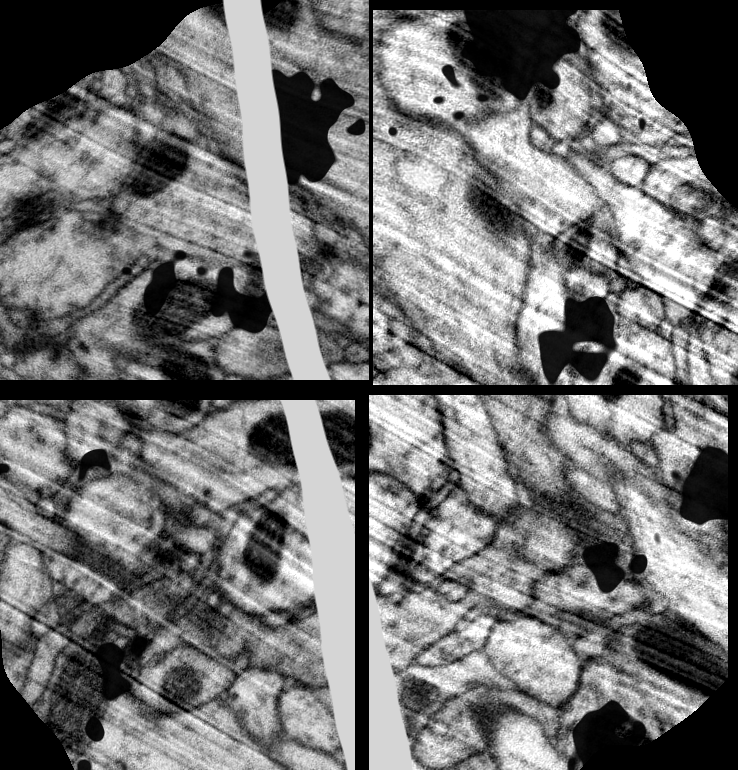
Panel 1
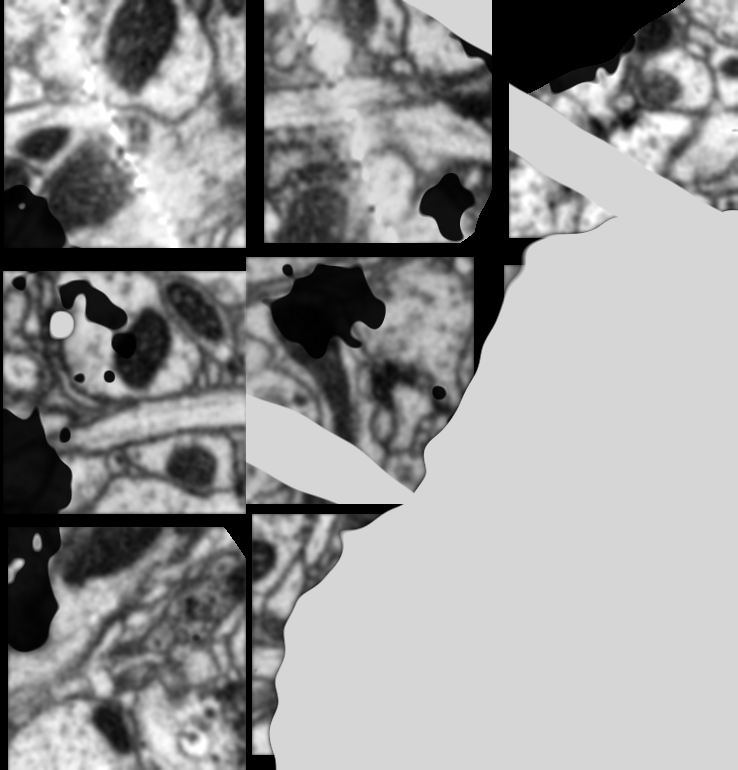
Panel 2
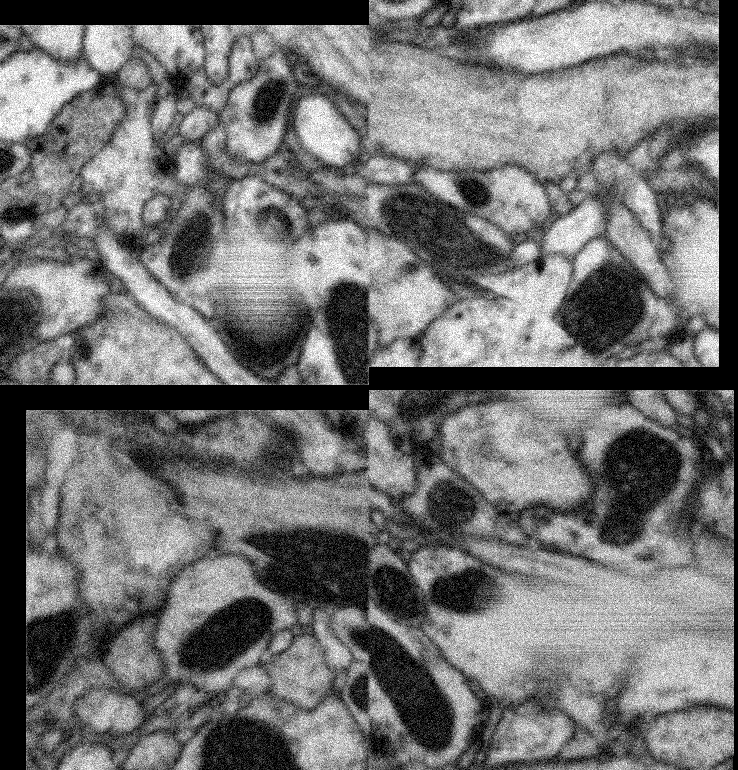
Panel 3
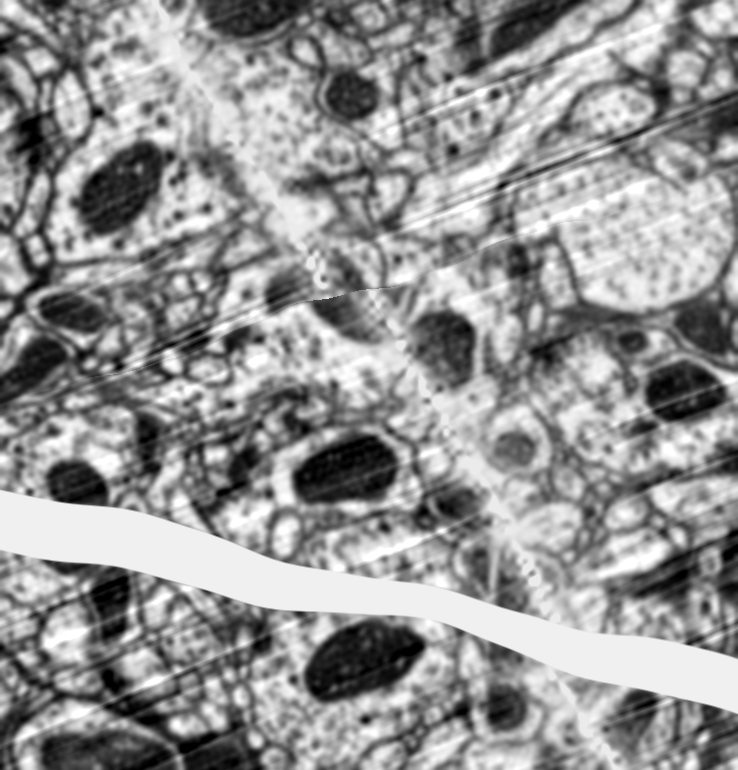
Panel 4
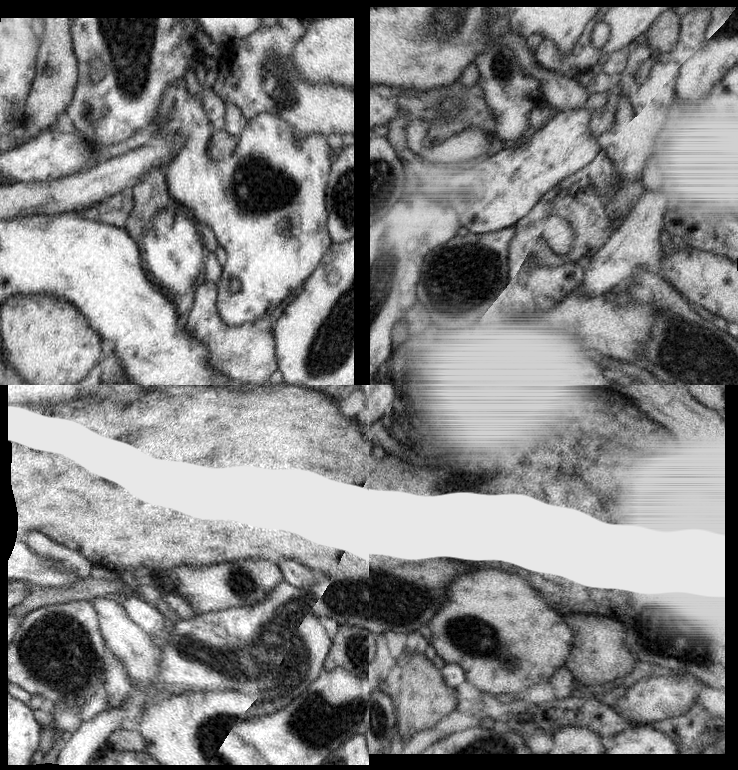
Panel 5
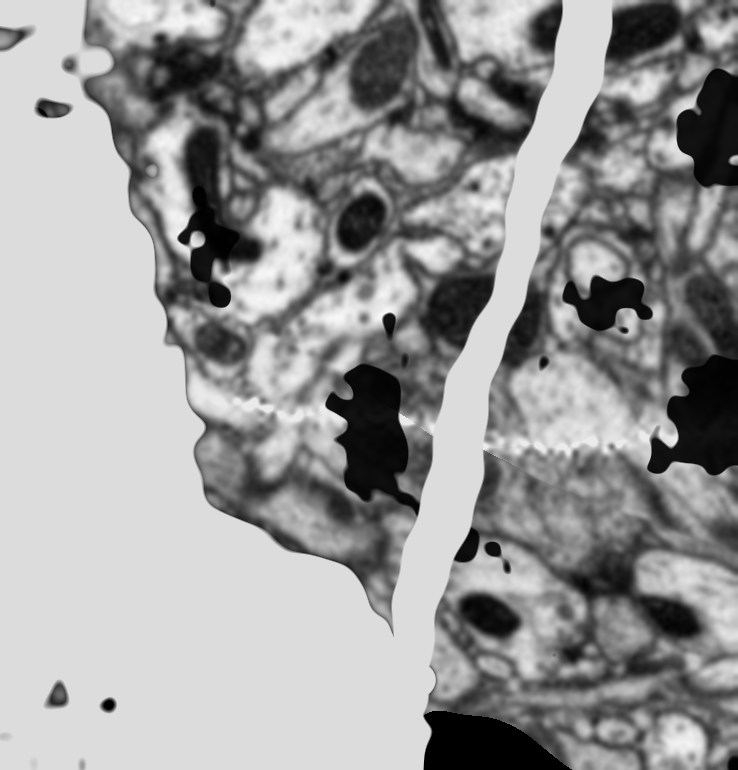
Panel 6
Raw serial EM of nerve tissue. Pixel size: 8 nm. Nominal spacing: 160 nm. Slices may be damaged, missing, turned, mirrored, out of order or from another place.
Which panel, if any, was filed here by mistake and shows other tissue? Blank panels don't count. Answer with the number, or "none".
4

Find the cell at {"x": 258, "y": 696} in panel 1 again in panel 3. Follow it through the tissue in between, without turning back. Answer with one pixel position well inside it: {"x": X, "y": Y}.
{"x": 649, "y": 466}

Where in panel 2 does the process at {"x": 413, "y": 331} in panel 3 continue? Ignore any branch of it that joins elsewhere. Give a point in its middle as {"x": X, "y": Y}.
{"x": 45, "y": 135}

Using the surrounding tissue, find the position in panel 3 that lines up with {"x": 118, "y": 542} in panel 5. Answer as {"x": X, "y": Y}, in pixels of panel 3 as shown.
{"x": 577, "y": 159}

